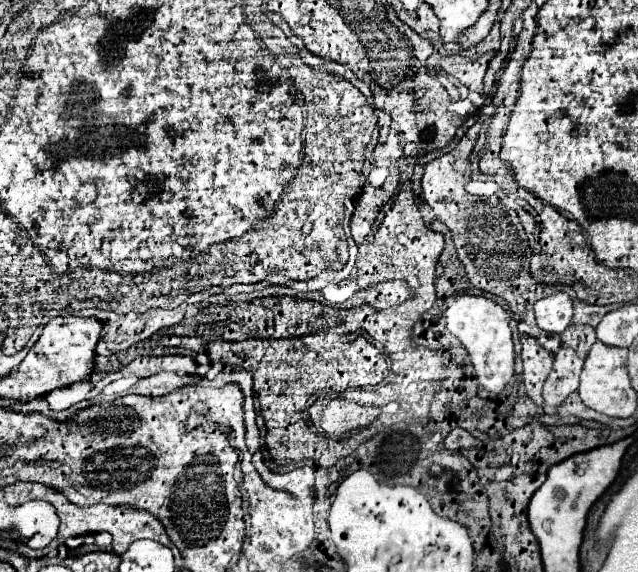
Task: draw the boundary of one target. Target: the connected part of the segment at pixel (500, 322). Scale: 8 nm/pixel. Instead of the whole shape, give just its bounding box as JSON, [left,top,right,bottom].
[444,294,514,394]

